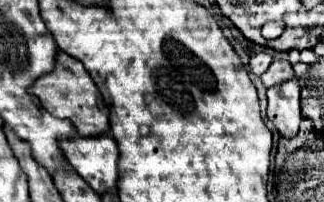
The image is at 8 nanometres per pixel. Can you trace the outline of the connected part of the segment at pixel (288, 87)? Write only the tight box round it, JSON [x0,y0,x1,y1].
[268,78,302,136]

